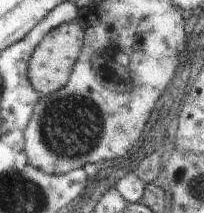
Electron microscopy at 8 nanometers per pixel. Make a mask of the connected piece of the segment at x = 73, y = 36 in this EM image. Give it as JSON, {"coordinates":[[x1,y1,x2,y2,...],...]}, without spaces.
{"coordinates":[[67,22,53,28,36,46,28,65,30,84,41,96,49,95,66,86,74,63,78,60,84,44,85,30,78,22]]}

